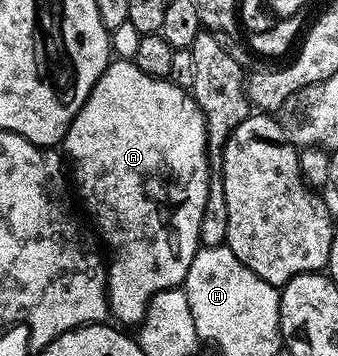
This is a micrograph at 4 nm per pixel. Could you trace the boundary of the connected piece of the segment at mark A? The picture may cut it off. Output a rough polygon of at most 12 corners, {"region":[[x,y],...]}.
{"region":[[135,60],[62,153],[139,326],[183,286],[210,180],[204,113]]}

